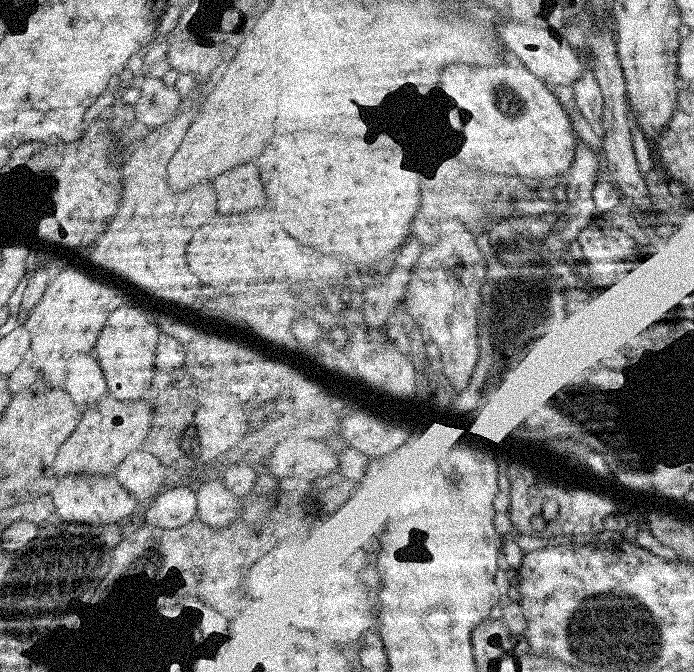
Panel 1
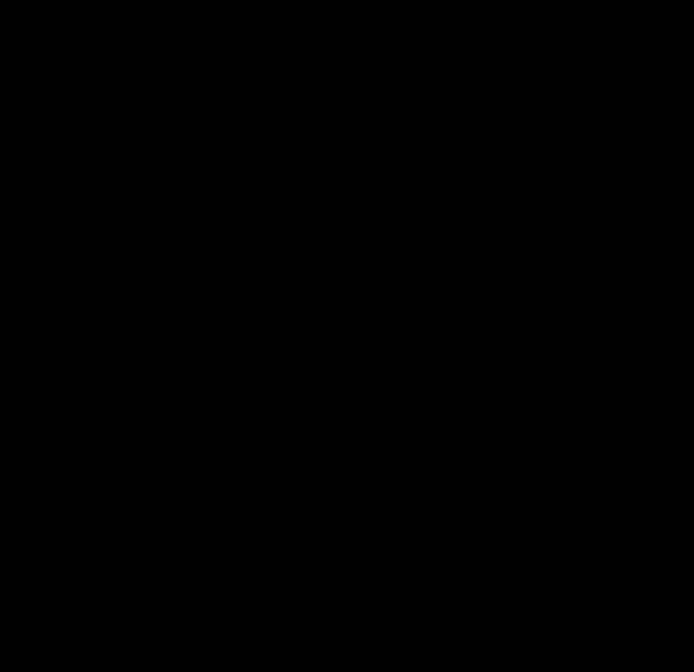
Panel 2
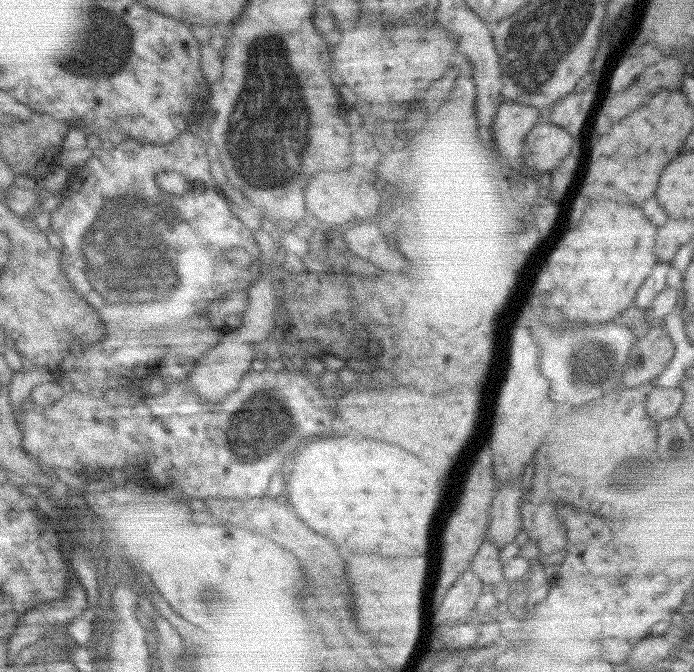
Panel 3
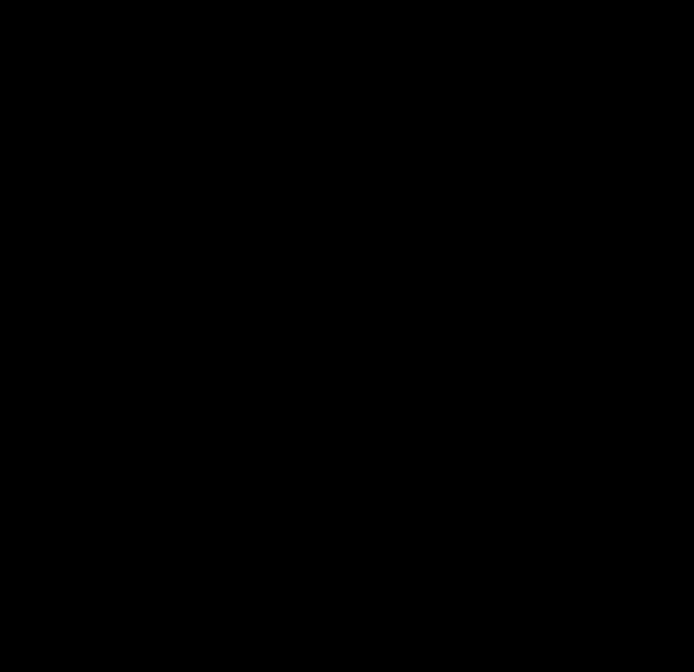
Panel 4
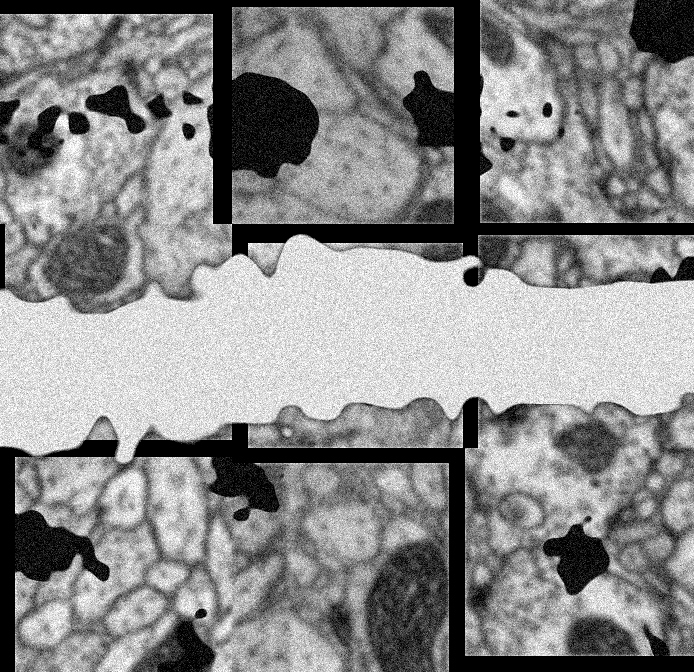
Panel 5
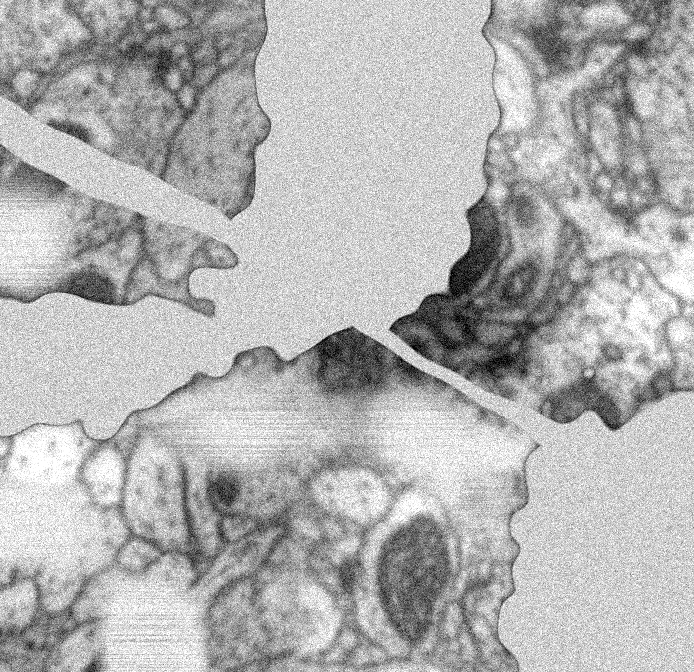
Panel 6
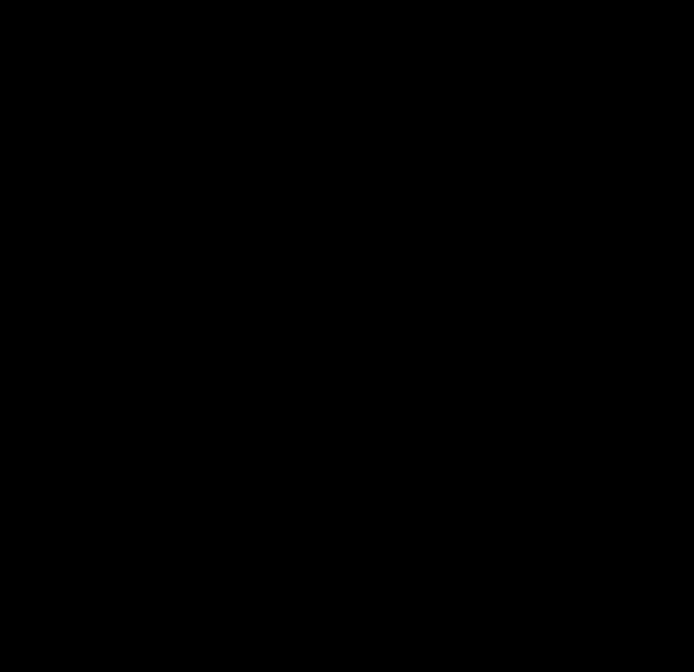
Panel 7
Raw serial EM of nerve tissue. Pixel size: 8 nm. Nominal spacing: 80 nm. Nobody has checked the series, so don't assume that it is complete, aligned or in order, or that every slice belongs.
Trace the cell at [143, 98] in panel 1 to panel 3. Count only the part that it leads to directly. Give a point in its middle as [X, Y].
[506, 525]

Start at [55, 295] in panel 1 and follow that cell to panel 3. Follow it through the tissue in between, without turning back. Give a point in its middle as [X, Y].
[598, 265]

